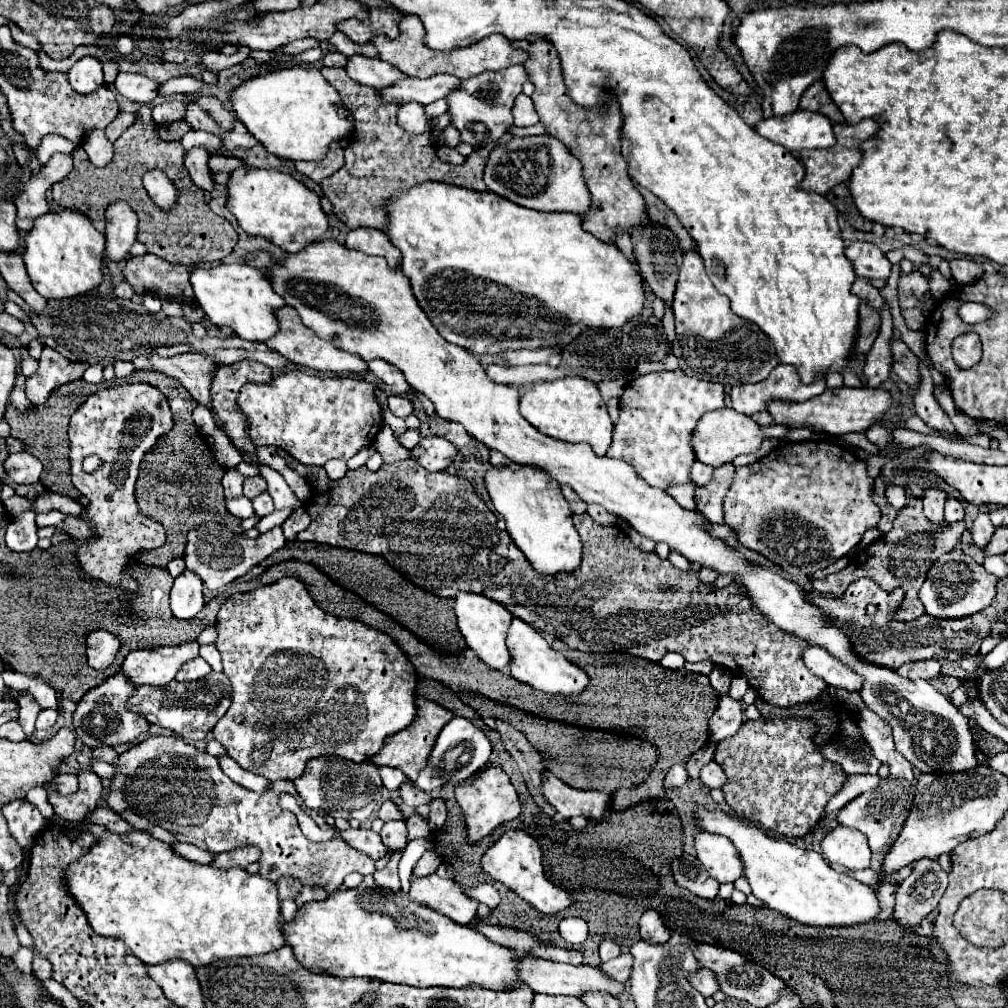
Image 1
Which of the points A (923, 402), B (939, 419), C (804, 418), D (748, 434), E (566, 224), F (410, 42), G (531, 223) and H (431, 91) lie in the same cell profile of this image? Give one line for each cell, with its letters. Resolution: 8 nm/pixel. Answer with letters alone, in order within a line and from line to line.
A B
C
D
E G
F
H

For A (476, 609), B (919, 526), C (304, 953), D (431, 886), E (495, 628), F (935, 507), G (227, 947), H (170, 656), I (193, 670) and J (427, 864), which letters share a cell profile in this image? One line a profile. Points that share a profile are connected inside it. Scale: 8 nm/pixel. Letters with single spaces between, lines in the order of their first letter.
A E
B
C
D
F
G
H
I
J

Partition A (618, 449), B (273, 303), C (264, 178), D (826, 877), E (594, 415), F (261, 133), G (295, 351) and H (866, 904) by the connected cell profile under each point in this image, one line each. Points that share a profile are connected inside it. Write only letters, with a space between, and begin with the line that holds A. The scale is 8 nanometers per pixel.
A
B
C
D H
E
F
G

